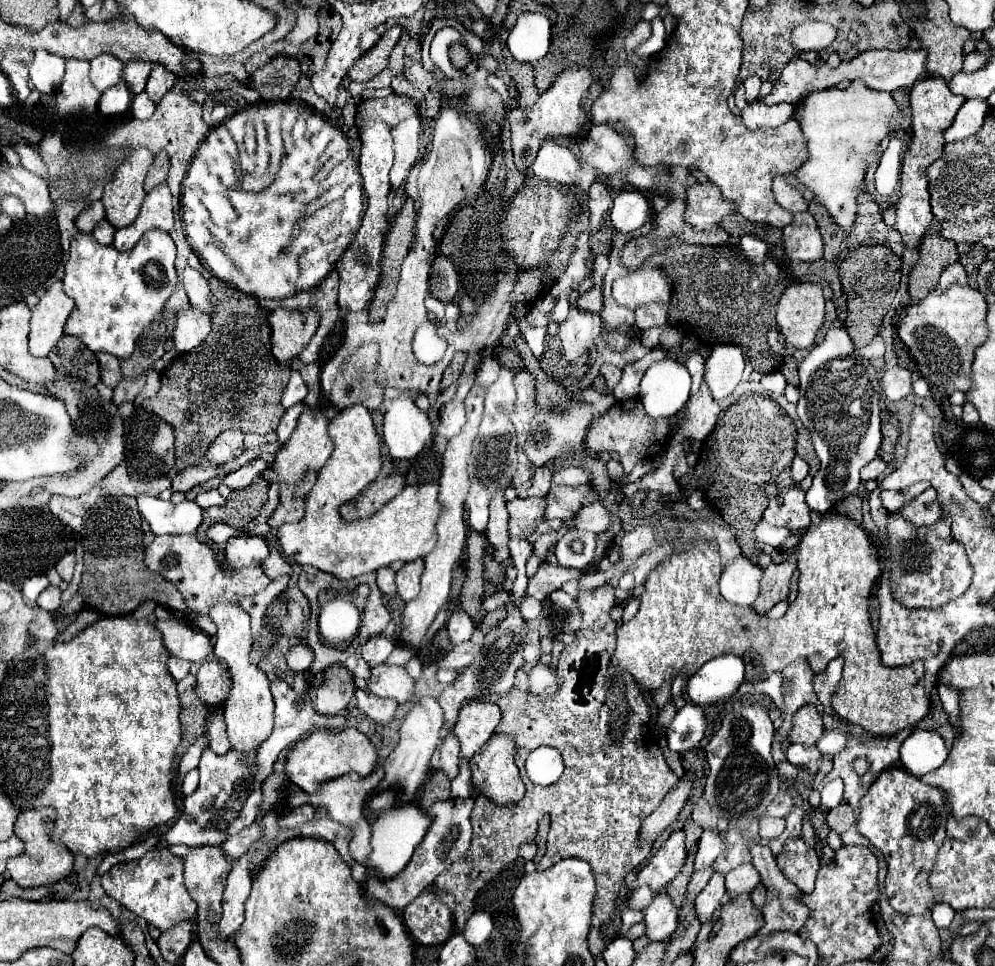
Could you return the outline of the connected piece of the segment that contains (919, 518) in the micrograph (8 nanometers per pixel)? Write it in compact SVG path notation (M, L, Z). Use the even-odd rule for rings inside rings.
M934 488L924 490L920 496L916 496L908 506L904 506L900 510L900 514L912 522L914 526L932 526L940 520L940 504L938 504L938 494L934 492Z

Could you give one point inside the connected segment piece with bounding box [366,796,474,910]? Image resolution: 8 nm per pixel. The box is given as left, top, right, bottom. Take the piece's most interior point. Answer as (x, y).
(448, 837)

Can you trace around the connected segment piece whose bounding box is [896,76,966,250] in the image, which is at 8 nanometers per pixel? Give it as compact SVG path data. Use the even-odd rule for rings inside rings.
M928 76L918 80L910 90L910 104L912 104L912 140L902 160L902 188L900 198L896 202L896 230L902 236L902 242L906 248L918 248L926 228L932 222L932 210L930 210L930 194L928 194L928 178L926 168L942 156L944 148L944 130L952 124L956 112L964 104L966 98L956 96L950 92L946 80L940 76Z

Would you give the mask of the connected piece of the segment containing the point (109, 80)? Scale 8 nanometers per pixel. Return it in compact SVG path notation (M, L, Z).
M100 54L100 56L92 58L90 66L92 66L90 80L100 92L104 92L106 88L110 88L122 80L124 64L112 54Z

